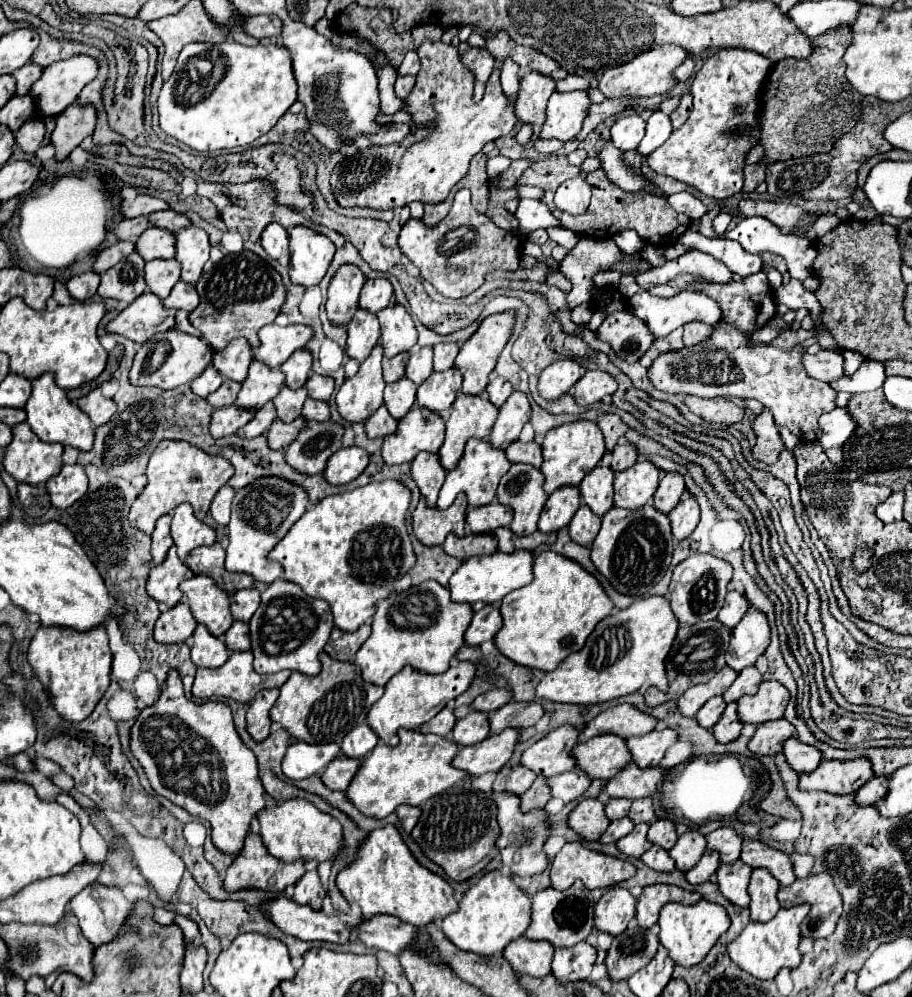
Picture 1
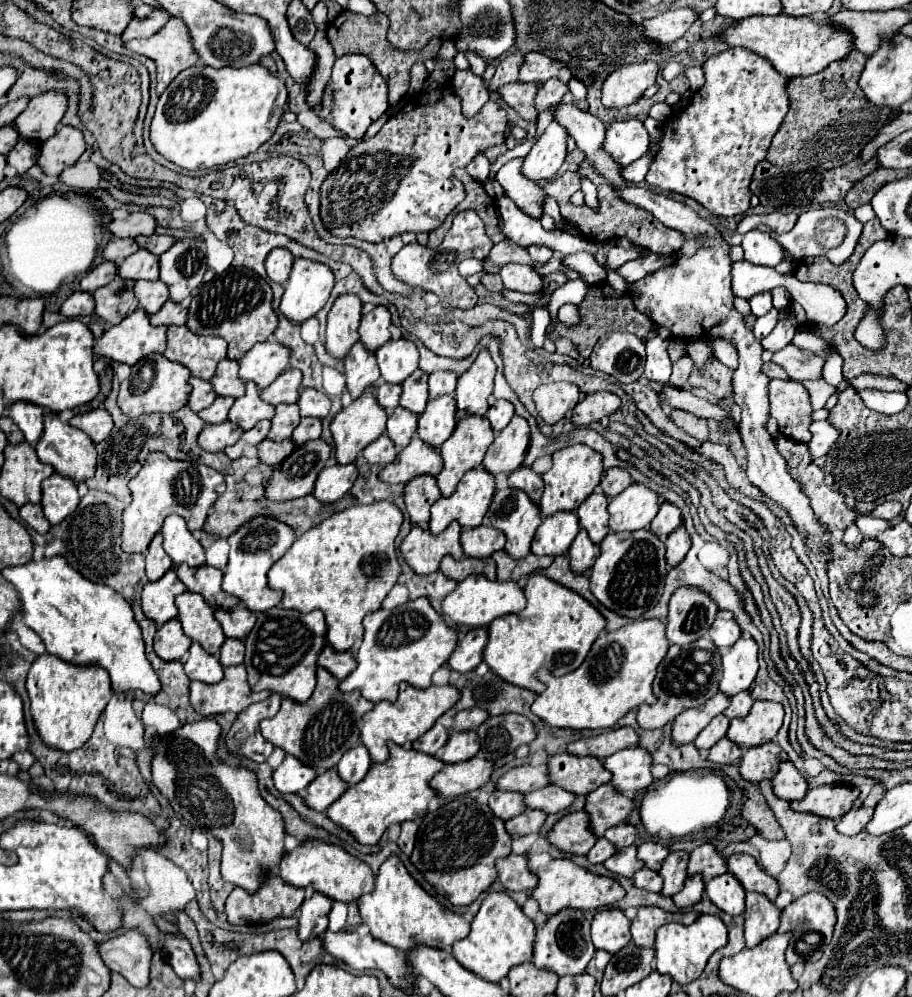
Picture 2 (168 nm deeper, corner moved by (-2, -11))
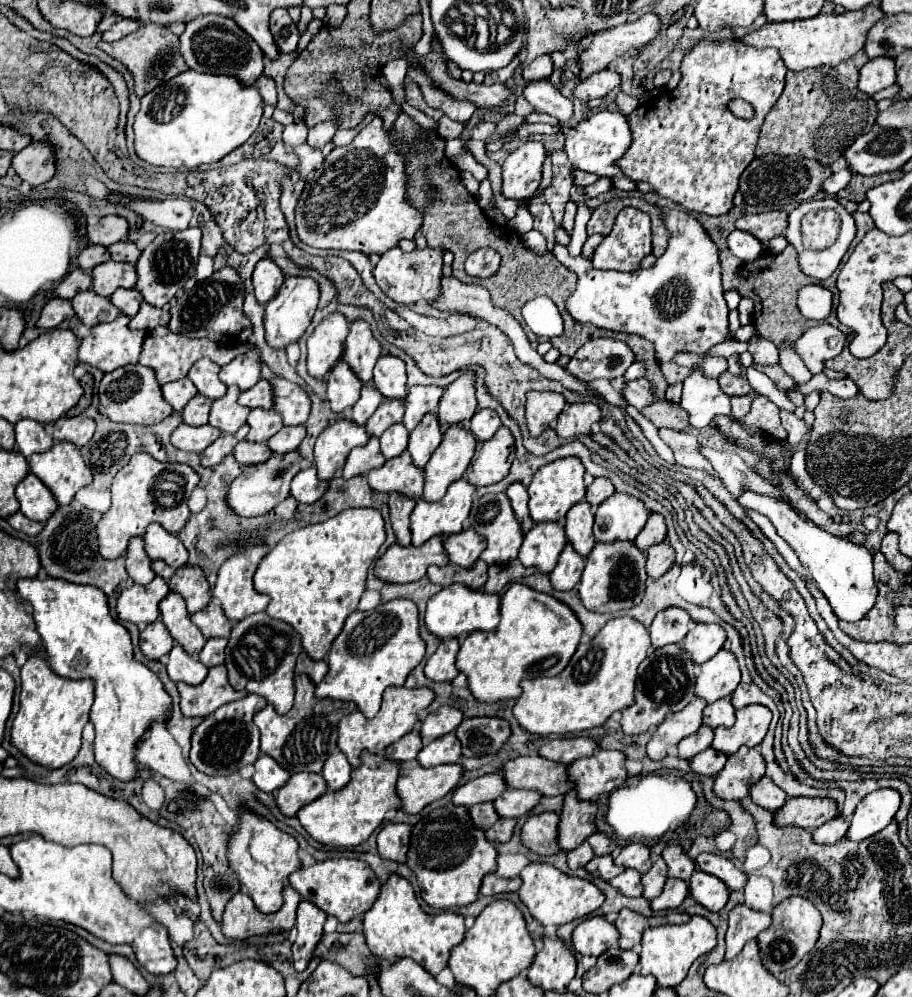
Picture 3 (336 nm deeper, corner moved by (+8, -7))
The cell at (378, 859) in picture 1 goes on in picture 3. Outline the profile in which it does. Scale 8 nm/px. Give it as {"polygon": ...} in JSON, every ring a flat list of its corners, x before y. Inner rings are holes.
{"polygon":[[390,874,386,884,382,884,380,894,372,908,364,912,364,936,370,952,376,958,384,958,386,962,394,962,396,958,412,958,430,974,438,974,448,964,450,950,462,942,466,928,464,918,454,912,442,912,430,916,422,910,416,900,414,888,408,880,400,878,398,874]]}

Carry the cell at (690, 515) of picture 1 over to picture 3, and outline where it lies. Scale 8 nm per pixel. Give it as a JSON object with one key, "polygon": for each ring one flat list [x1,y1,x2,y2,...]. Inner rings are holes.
{"polygon":[[668,540,650,546,648,552,646,552,646,556,648,556,646,570,648,570,650,578,660,578,674,564,674,558,676,558,674,556,674,548,670,546]]}

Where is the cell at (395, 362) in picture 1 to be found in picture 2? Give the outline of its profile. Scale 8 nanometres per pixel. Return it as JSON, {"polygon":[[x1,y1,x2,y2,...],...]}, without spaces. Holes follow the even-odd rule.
{"polygon":[[380,380,378,388,374,390,378,404,380,404,384,410,388,410,388,412,392,412,392,410,398,406,400,392,402,392,402,388,400,388,398,384,388,384,388,382,384,382,384,380]]}

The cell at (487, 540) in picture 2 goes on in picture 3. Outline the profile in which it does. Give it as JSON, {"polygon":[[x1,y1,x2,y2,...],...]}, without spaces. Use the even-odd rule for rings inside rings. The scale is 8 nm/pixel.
{"polygon":[[474,528,462,530,458,534,450,534,444,540,444,550,446,550,450,562,454,562,458,566,474,564,484,548,486,548,486,538,478,536,478,532,474,532]]}

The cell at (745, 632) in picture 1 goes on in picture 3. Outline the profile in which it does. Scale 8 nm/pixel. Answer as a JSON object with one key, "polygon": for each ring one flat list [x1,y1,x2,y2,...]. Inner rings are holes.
{"polygon":[[722,648,720,652,716,652,716,656,712,656,708,662,700,666,696,678,696,696,712,704,718,698,730,696,738,684,740,684,738,660,730,650]]}

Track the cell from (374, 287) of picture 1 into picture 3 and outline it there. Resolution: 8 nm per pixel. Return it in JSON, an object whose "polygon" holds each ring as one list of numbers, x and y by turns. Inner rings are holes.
{"polygon":[[362,318,354,320,350,324,350,334,346,338,344,360,352,366,352,370,364,384,372,378,372,368,380,354,382,354,382,346,374,338,370,324]]}

